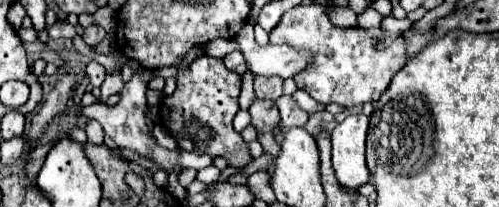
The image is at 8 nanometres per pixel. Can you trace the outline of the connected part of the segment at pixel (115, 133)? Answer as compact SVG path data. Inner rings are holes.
M133 73L131 81L125 85L125 89L121 91L121 101L115 107L103 107L103 103L93 103L89 107L83 107L85 117L95 119L101 123L101 127L105 129L105 133L121 147L121 149L133 149L137 153L141 153L143 157L151 157L161 169L169 171L175 167L179 153L177 151L167 151L163 147L157 145L155 137L149 133L147 123L145 123L145 107L147 107L147 99L145 99L145 91L147 91L147 83L149 77L145 73Z

